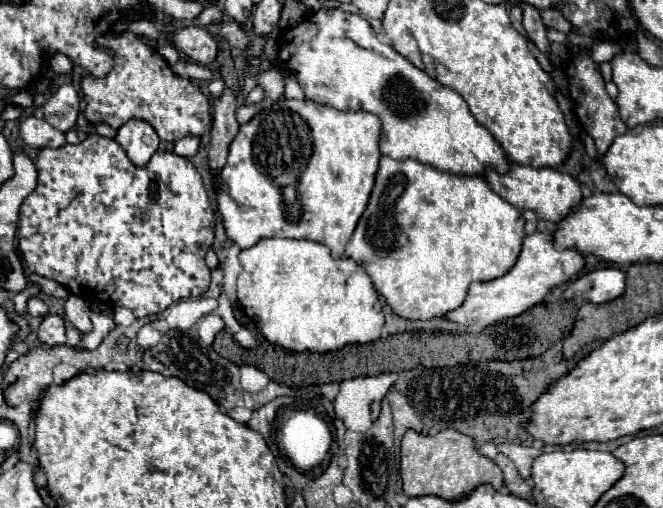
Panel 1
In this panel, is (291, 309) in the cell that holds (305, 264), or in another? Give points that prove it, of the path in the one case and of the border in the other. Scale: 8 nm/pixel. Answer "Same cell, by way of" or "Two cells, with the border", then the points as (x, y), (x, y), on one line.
Same cell, by way of (300, 286)

